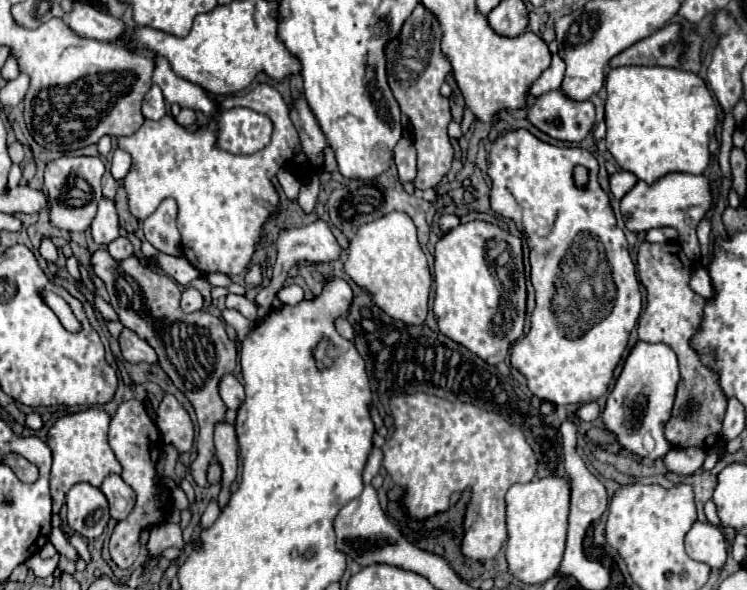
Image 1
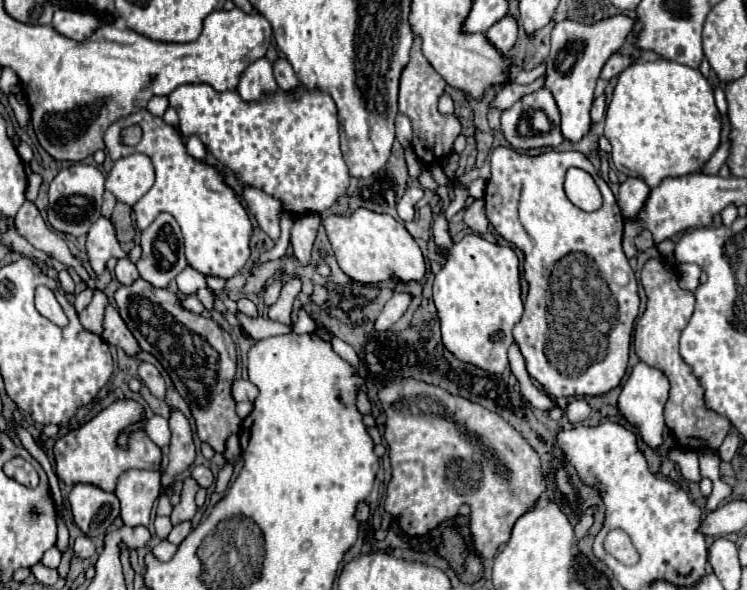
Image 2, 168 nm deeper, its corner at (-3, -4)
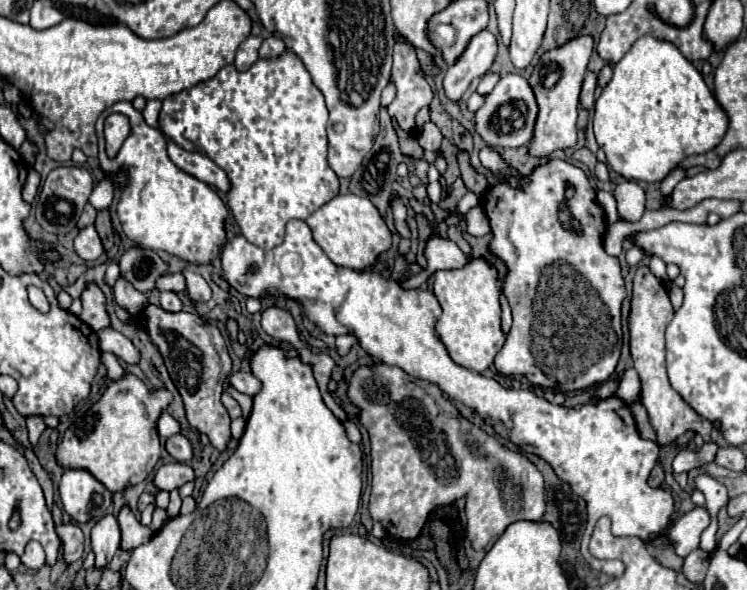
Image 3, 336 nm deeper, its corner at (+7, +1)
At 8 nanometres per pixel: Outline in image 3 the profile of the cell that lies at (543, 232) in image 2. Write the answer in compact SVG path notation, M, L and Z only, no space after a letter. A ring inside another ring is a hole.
M488 145L480 151L480 161L494 177L508 175L518 181L518 187L496 181L480 199L492 229L490 251L508 267L504 295L512 307L512 329L494 359L496 371L524 375L532 385L562 393L606 381L622 349L620 307L626 289L618 259L602 247L606 215L586 173L564 159L548 159L530 175L520 175ZM566 181L576 187L574 199L564 195ZM562 205L578 221L580 231L564 229L558 219Z

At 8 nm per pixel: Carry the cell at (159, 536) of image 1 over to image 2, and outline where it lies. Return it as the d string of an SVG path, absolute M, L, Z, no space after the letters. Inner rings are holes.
M184 520L184 522L180 522L180 524L176 524L176 526L172 528L168 540L170 540L172 544L178 546L178 544L190 534L190 530L192 530L192 522L190 522L190 520Z

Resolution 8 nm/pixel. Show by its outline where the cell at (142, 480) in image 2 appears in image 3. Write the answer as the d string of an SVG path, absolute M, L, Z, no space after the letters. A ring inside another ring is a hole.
M124 505L118 513L118 525L122 529L122 549L134 549L142 543L146 543L152 537L152 531L144 527L134 513L130 511L128 505Z

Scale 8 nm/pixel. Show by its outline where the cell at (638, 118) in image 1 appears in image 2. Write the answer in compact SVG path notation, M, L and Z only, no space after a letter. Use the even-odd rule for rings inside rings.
M652 60L630 64L620 76L612 94L612 102L606 108L604 136L612 144L612 162L618 172L626 176L642 178L650 188L656 188L664 178L678 178L684 174L700 172L704 162L718 150L722 132L722 116L714 104L714 90L710 82L690 66L670 62L670 60Z

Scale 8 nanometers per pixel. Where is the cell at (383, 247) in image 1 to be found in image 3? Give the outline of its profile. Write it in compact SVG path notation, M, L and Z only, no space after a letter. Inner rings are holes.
M352 193L334 197L318 211L314 211L306 219L306 223L314 233L314 241L322 247L322 251L330 257L330 261L354 271L370 269L376 263L376 259L382 253L386 253L392 245L392 233L386 221L382 219L380 211L370 203L370 199Z

